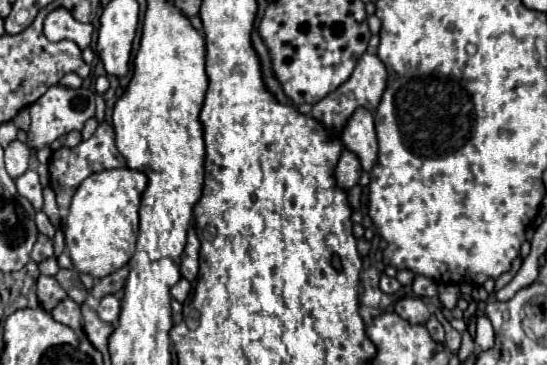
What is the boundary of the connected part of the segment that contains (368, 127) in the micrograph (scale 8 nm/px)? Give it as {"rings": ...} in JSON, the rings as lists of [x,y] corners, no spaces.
{"rings":[[[360,111],[352,113],[352,119],[348,119],[344,131],[342,131],[342,141],[344,147],[354,151],[362,163],[364,171],[370,171],[378,159],[378,141],[376,141],[376,131],[374,131],[374,115],[370,111]]]}

